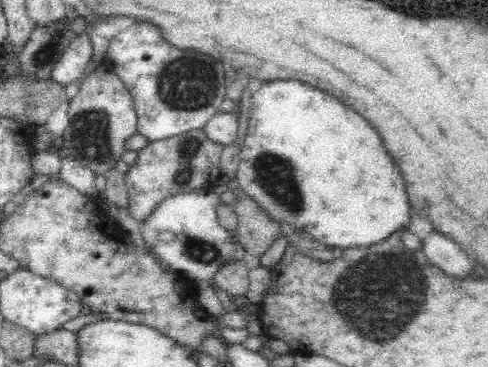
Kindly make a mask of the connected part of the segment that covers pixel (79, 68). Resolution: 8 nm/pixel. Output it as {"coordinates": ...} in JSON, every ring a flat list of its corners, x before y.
{"coordinates":[[88,29,74,33,70,46,61,60,56,64,53,79,61,83,81,81,85,74,95,64,94,45]]}

